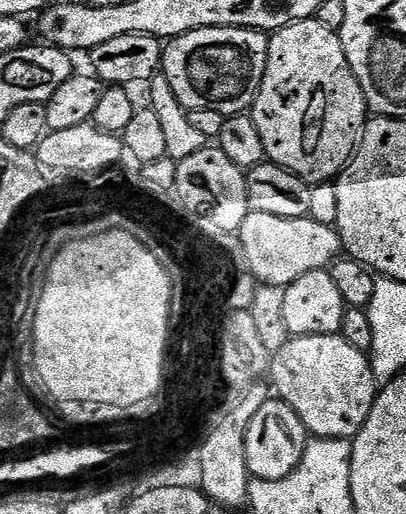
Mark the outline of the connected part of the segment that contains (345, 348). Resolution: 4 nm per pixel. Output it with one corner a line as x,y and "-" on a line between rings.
339,333
336,335
299,335
290,337
283,349
271,355
271,382
276,398
282,399
303,421
305,430
310,436
319,439
353,440
363,429
367,417
377,400
379,384
373,376
369,364
369,356
364,351
355,349
351,341
347,341

